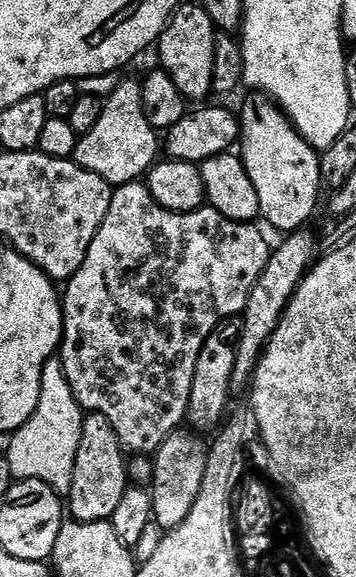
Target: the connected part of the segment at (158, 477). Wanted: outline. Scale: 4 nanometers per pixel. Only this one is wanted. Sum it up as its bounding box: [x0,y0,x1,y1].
[149,429,209,530]

